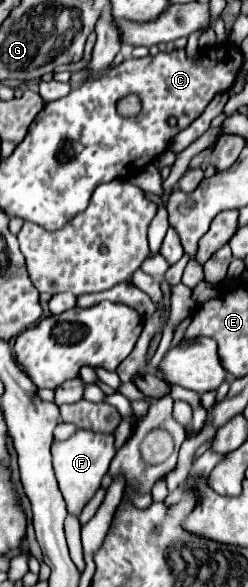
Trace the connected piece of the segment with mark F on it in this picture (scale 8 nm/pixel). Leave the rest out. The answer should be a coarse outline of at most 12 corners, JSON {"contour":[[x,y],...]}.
{"contour":[[112,434],[52,442],[68,512],[80,516],[114,458]]}

